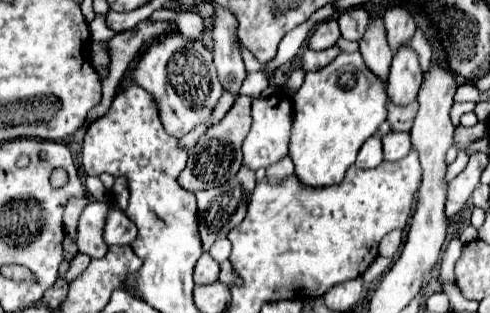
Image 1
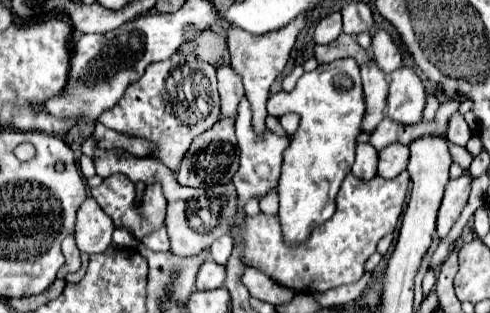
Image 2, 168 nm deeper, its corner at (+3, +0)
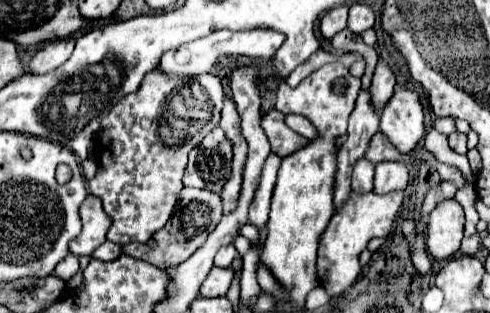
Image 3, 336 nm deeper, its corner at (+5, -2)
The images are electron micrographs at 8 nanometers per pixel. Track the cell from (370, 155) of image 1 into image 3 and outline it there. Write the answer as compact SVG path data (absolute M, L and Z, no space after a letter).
M364 157L358 159L352 173L352 191L356 193L372 191L372 177L374 177L374 165Z

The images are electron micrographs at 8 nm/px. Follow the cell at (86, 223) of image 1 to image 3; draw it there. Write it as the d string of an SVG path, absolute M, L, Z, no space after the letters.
M88 195L80 205L80 219L82 219L82 233L70 243L70 253L76 257L92 255L104 241L106 231L110 227L110 217L102 211L102 203L98 197Z

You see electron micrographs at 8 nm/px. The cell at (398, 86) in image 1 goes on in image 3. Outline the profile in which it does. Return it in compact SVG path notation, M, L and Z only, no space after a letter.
M398 87L382 111L380 131L396 145L400 153L410 153L426 135L420 95Z

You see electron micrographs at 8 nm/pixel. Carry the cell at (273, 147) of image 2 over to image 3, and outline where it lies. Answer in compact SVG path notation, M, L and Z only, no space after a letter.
M274 153L268 155L268 159L266 159L266 163L262 167L262 175L260 175L258 187L254 191L254 199L252 199L250 209L248 209L248 219L258 229L268 221L270 197L272 197L272 191L274 191L274 183L276 183L276 173L278 173L280 161L282 159L278 159L278 155L274 155Z

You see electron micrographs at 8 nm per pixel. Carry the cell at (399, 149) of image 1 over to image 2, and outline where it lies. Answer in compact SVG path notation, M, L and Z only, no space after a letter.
M388 145L386 149L380 151L380 161L378 161L378 175L384 179L394 179L398 177L406 165L408 165L408 147L404 145Z

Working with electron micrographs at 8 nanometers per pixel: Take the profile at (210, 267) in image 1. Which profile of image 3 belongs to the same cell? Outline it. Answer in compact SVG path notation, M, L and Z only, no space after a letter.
M212 267L208 277L204 279L202 287L200 287L200 295L204 297L220 297L226 295L230 289L230 283L234 279L234 269L220 269L220 267Z

